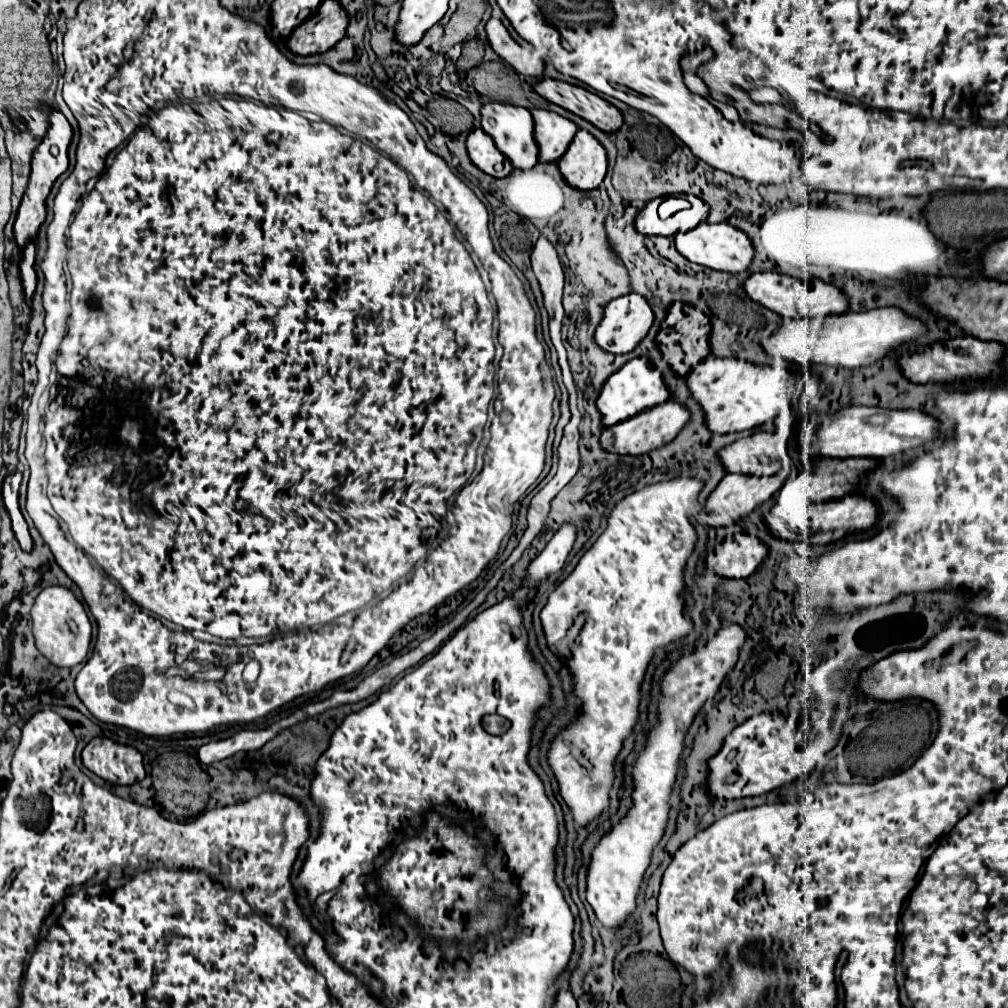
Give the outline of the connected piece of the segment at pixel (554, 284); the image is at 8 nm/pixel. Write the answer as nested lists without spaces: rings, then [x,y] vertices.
[[[540,236],[532,250],[532,270],[540,282],[544,294],[544,306],[550,316],[564,316],[564,268],[558,258],[556,244],[546,236]]]

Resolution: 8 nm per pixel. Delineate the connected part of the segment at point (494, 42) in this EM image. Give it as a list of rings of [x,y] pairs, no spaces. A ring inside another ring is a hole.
[[[490,18],[488,20],[486,34],[488,34],[488,42],[496,50],[496,54],[502,56],[504,62],[508,62],[518,74],[542,78],[544,68],[546,68],[544,58],[540,54],[536,54],[534,50],[528,50],[528,48],[520,46],[510,36],[510,32],[506,30],[506,26],[502,24],[500,18]]]

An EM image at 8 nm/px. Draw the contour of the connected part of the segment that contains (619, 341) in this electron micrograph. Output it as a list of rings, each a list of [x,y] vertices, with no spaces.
[[[636,292],[612,300],[604,308],[604,318],[596,328],[594,340],[612,354],[632,352],[650,332],[654,312],[648,300]]]

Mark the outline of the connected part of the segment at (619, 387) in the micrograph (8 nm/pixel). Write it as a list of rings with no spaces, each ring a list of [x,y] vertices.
[[[630,360],[628,364],[624,364],[624,368],[620,368],[620,372],[612,374],[608,378],[608,382],[604,384],[602,394],[598,398],[598,410],[600,410],[600,414],[604,414],[604,426],[612,426],[612,424],[618,424],[626,418],[638,414],[644,408],[652,408],[656,404],[666,402],[670,396],[672,396],[672,392],[668,390],[664,378],[648,378],[648,374],[646,374],[644,384],[634,382],[634,360]]]

